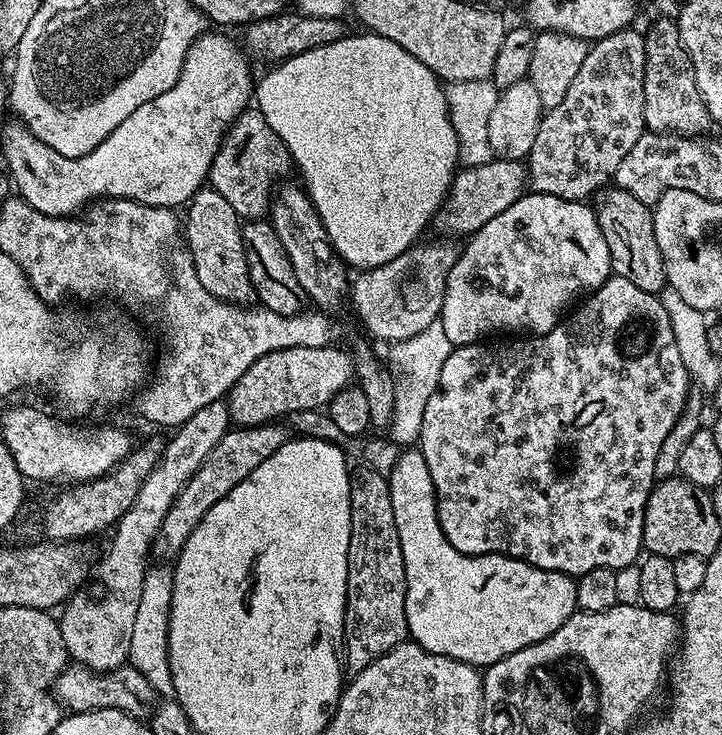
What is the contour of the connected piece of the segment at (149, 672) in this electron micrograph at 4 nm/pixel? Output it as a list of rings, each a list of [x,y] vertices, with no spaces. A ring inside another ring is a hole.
[[[169,565],[149,567],[144,575],[142,599],[138,602],[138,615],[136,621],[134,621],[134,631],[131,634],[131,646],[127,659],[129,667],[138,670],[154,686],[157,695],[164,698],[171,697],[174,694],[168,656],[171,598],[173,598],[172,568]]]

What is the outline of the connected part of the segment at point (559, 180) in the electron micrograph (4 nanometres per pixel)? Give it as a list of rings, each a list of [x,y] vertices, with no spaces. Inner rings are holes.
[[[627,28],[595,41],[578,70],[577,77],[566,90],[562,101],[540,119],[537,137],[526,158],[529,185],[535,192],[550,194],[568,201],[587,201],[616,175],[618,166],[631,147],[645,132],[645,40],[641,31]]]

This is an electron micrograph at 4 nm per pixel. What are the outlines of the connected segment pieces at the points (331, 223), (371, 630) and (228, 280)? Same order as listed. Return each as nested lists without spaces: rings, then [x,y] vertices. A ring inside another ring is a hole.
[[[346,34],[338,42],[330,42],[326,46],[306,50],[288,60],[281,60],[275,66],[269,67],[272,69],[261,80],[259,77],[254,88],[255,107],[264,115],[266,122],[270,122],[270,130],[274,130],[278,138],[282,138],[286,150],[292,156],[295,171],[297,173],[300,171],[299,179],[302,181],[302,187],[312,200],[312,205],[316,207],[316,213],[326,230],[329,242],[332,243],[332,249],[352,270],[381,268],[413,247],[423,237],[420,235],[423,234],[424,227],[435,221],[460,164],[458,138],[448,117],[448,97],[440,77],[426,66],[422,66],[422,62],[418,62],[414,54],[406,54],[406,50],[398,46],[398,42],[390,42],[390,38],[382,38],[375,34],[363,35]]]
[[[372,467],[362,468],[361,472],[351,473],[350,482],[350,550],[342,660],[352,674],[366,670],[370,662],[378,662],[382,654],[409,639],[406,566],[402,562],[398,526],[394,526],[394,502],[390,502],[388,477]]]
[[[211,186],[199,188],[188,201],[186,211],[188,213],[182,216],[182,236],[188,239],[186,251],[192,258],[198,282],[202,282],[214,298],[227,304],[251,305],[256,291],[246,262],[241,216]]]

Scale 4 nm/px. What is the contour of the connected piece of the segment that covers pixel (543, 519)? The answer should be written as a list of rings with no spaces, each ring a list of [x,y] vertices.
[[[613,274],[579,307],[569,311],[554,326],[554,330],[541,336],[528,334],[523,338],[505,340],[508,340],[505,344],[477,342],[453,347],[442,367],[437,388],[426,402],[418,451],[422,458],[426,458],[426,467],[434,482],[436,520],[442,526],[442,534],[446,534],[454,550],[470,558],[490,554],[513,556],[516,560],[524,560],[542,570],[554,570],[573,578],[586,574],[586,570],[633,567],[642,556],[646,502],[657,483],[654,462],[658,462],[658,450],[662,450],[666,434],[670,434],[674,422],[680,416],[690,387],[690,377],[682,362],[682,354],[678,354],[678,342],[674,342],[674,330],[670,330],[670,317],[659,295],[638,290],[634,282]]]

